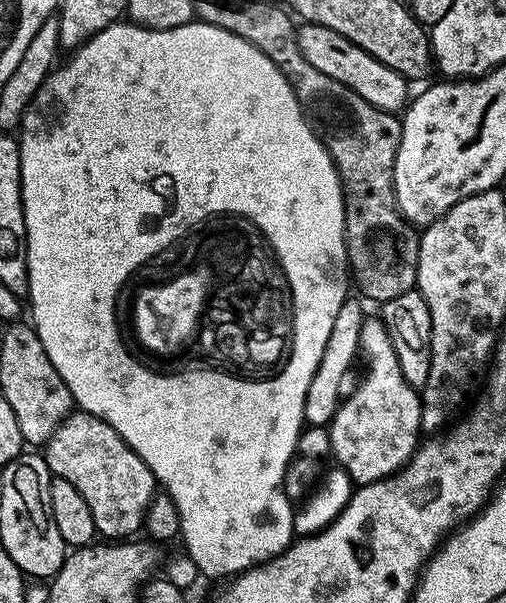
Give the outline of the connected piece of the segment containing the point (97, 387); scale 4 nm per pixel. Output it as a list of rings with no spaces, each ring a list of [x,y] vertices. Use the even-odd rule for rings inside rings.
[[[196,19],[174,29],[145,29],[142,25],[118,23],[108,25],[103,31],[96,33],[70,57],[73,58],[65,66],[62,64],[54,68],[46,77],[31,99],[19,126],[21,202],[25,212],[29,252],[27,301],[33,304],[31,321],[55,371],[59,371],[59,375],[67,383],[74,402],[83,407],[84,412],[104,419],[136,451],[139,459],[147,463],[156,484],[171,498],[180,521],[179,537],[180,540],[185,540],[184,552],[195,561],[199,573],[206,578],[229,579],[284,553],[295,537],[295,509],[290,498],[285,495],[285,472],[305,420],[305,401],[301,398],[301,393],[307,393],[307,387],[311,387],[311,375],[315,373],[317,361],[323,359],[323,347],[327,347],[335,314],[347,300],[345,284],[350,284],[351,270],[349,252],[345,246],[345,190],[341,188],[341,177],[324,140],[318,134],[316,137],[312,127],[305,122],[305,113],[297,98],[298,90],[291,87],[283,71],[279,71],[279,67],[275,67],[275,63],[271,63],[271,59],[267,59],[263,51],[247,43],[247,39],[239,39],[239,35],[231,31],[223,31]],[[195,223],[217,223],[217,238],[221,235],[223,225],[255,227],[257,233],[273,237],[274,252],[279,255],[278,266],[287,273],[287,279],[291,279],[297,321],[297,349],[293,349],[293,365],[285,369],[285,377],[281,377],[281,381],[273,381],[273,385],[241,385],[241,381],[217,377],[217,373],[196,373],[195,351],[153,351],[151,345],[139,345],[113,333],[113,289],[116,285],[121,285],[123,271],[135,268],[138,259],[145,260],[145,253],[153,243],[165,245],[169,233],[177,233],[177,229],[183,227],[193,227]]]

